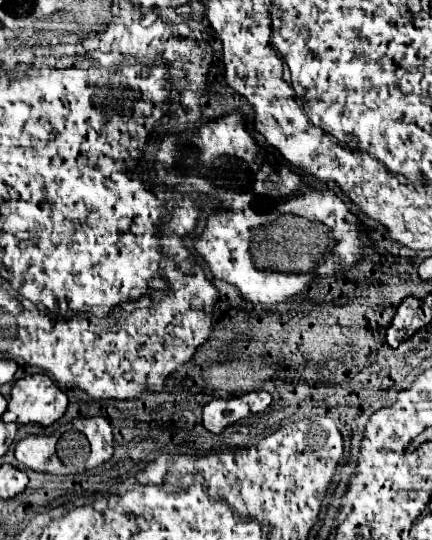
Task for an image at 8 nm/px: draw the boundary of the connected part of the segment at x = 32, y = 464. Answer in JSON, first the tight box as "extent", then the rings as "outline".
{"extent":[16,435,64,475],"outline":[[[28,435],[16,445],[16,459],[32,471],[64,475],[62,461],[56,457],[54,435]]]}

